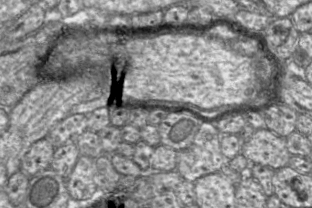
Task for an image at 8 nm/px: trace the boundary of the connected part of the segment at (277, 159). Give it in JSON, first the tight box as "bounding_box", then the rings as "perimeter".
{"bounding_box":[241,128,291,171],"perimeter":[[[267,128],[256,130],[243,144],[241,153],[250,164],[260,164],[275,171],[287,166],[291,157],[285,138]]]}

